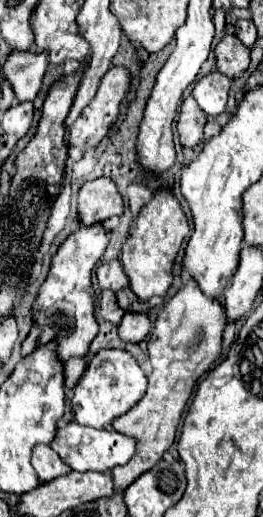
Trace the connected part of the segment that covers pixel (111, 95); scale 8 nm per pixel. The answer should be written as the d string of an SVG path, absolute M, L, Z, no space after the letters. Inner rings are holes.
M114 66L114 68L110 68L110 70L104 74L102 84L100 84L96 96L94 96L92 102L84 108L84 112L80 114L80 118L70 126L70 136L68 136L70 156L68 156L68 162L66 162L66 178L64 178L64 180L70 180L72 164L82 158L82 152L88 150L88 148L96 148L96 146L100 144L100 140L108 134L110 126L116 122L116 118L118 118L118 114L120 114L122 100L124 100L126 94L130 92L130 84L132 84L132 76L130 76L130 70L124 68L124 66Z

